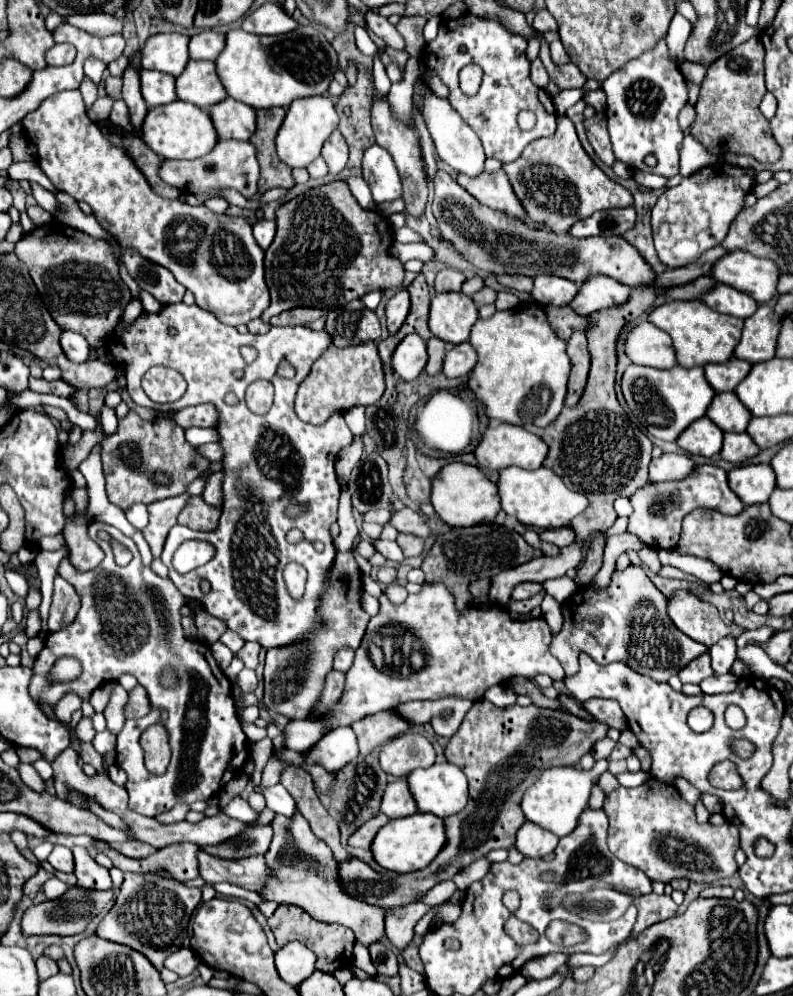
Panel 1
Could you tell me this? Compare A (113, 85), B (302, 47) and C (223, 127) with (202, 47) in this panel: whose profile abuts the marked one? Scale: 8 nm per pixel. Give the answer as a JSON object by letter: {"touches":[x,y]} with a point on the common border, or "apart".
{"A":"apart","B":{"touches":[223,47]},"C":"apart"}

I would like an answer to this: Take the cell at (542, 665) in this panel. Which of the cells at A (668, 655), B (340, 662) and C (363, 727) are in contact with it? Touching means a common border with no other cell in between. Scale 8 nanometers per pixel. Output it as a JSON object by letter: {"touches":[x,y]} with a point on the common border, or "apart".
{"A":{"touches":[555,656]},"B":{"touches":[352,662]},"C":{"touches":[369,714]}}

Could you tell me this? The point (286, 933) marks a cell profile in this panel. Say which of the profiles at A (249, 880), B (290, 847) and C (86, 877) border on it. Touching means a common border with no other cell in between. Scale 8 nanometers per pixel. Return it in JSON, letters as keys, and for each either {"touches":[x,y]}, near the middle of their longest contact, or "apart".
{"A":"apart","B":{"touches":[319,919]},"C":"apart"}

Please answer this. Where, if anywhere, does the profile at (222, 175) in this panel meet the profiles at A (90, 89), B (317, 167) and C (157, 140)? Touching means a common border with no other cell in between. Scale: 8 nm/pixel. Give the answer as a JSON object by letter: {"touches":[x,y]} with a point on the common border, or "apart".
{"A":"apart","B":"apart","C":{"touches":[192,158]}}

